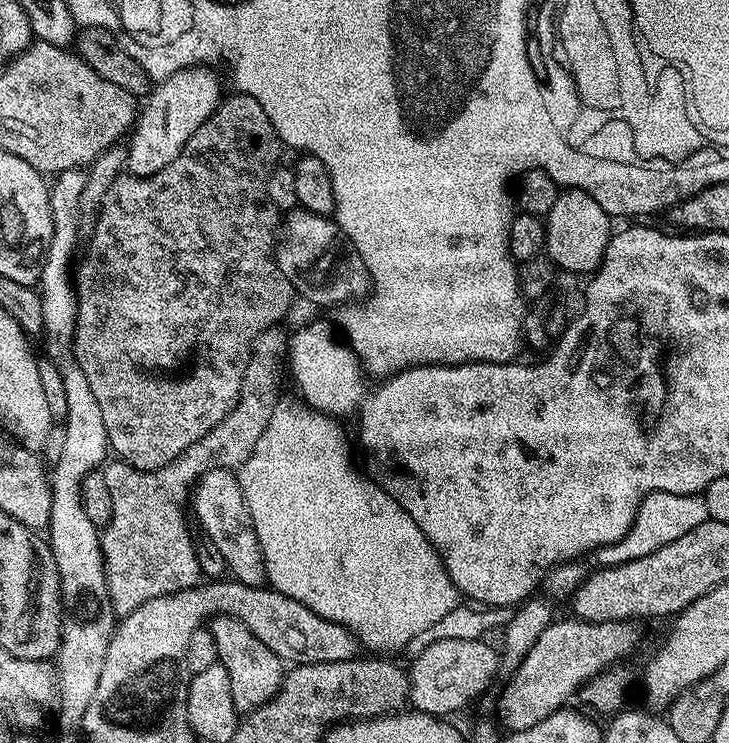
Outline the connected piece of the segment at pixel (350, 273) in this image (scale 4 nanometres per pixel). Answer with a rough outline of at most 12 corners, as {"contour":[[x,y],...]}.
{"contour":[[293,210],[274,244],[282,274],[335,309],[373,287],[335,219]]}

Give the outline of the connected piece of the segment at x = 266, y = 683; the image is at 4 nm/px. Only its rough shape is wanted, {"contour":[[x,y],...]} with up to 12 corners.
{"contour":[[232,614],[211,617],[216,659],[237,712],[276,696],[286,675],[274,650]]}

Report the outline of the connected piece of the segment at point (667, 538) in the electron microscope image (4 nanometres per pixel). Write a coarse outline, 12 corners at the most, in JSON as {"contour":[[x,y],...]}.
{"contour":[[652,492],[607,566],[646,558],[708,519],[703,495]]}

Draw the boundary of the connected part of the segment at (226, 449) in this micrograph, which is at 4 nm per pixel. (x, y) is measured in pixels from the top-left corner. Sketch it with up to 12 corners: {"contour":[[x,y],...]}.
{"contour":[[289,333],[252,347],[240,400],[157,472],[103,465],[117,617],[201,583],[184,508],[254,454],[286,384]]}

